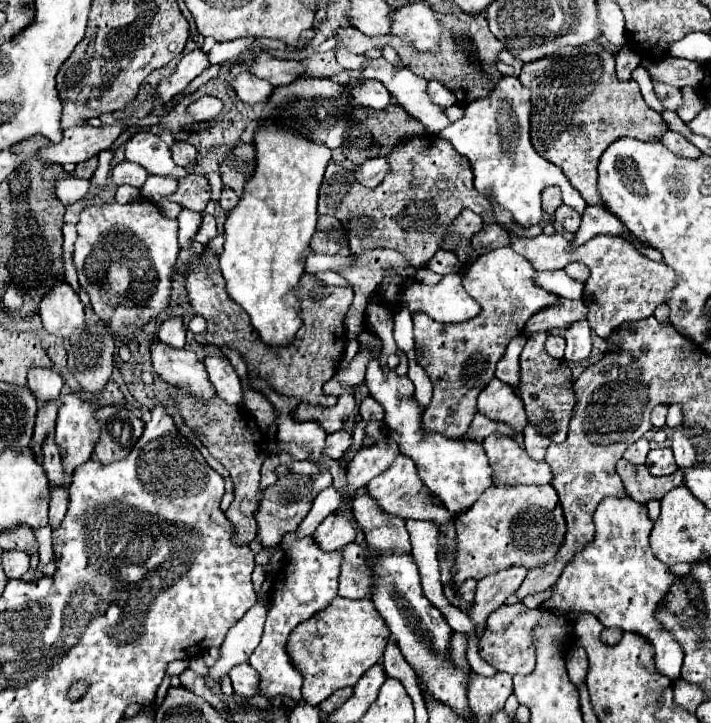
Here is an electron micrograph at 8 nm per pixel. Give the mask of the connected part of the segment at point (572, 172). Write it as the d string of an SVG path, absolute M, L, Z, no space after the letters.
M595 40L593 44L585 44L585 48L561 48L557 56L545 56L535 62L523 64L519 80L523 86L527 86L533 92L531 94L531 104L533 104L531 142L537 154L547 158L555 166L559 166L587 204L601 204L601 198L597 194L597 164L601 154L609 148L611 142L623 136L643 140L643 142L655 142L655 140L661 140L661 136L667 130L663 116L645 104L637 82L617 80L613 52Z

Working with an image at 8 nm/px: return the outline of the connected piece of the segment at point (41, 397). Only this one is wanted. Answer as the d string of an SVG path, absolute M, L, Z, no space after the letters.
M33 364L27 372L27 386L35 394L37 402L59 400L59 394L63 388L63 378L53 366L41 368L41 366Z

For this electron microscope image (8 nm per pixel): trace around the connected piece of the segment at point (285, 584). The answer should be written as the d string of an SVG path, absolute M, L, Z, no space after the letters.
M295 532L283 538L285 544L285 568L275 576L273 584L273 606L265 622L265 632L259 648L251 654L251 666L261 676L261 692L269 696L291 696L293 700L301 700L301 684L303 676L293 666L291 656L287 652L287 638L297 624L311 618L319 610L327 608L337 596L337 578L341 564L341 550L331 554L323 552L311 536L297 540Z

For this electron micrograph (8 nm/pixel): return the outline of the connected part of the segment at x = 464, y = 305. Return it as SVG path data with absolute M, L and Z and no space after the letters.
M447 274L437 286L407 280L399 292L399 300L401 304L407 304L411 312L423 310L437 322L465 322L475 318L481 308L467 296L461 280L461 274Z

